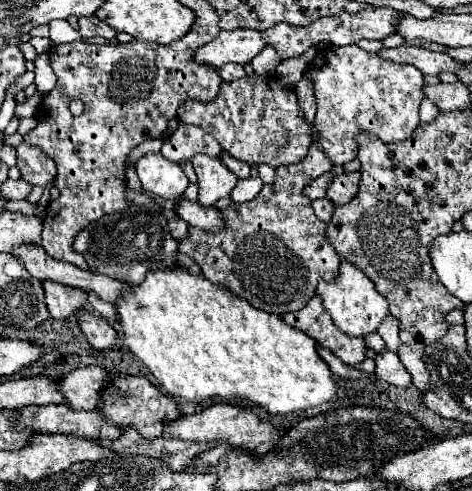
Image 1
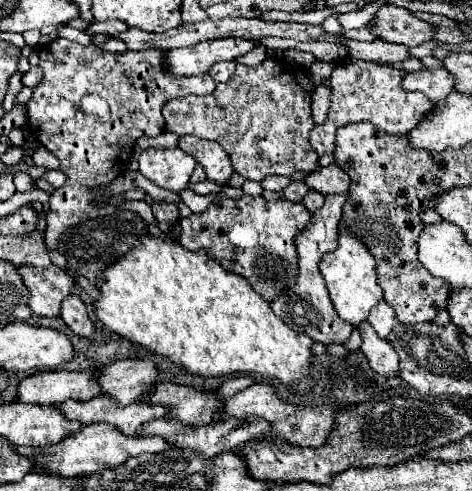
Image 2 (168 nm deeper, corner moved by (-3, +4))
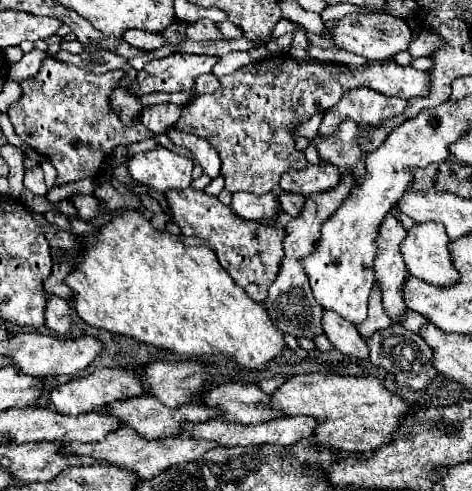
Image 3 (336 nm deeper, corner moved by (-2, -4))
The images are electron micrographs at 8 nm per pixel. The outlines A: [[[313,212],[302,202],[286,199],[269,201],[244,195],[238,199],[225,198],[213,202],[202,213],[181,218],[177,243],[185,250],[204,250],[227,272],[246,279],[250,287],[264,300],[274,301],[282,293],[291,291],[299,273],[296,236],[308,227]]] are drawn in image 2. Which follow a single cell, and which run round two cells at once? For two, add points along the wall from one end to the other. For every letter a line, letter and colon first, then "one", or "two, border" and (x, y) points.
A: one

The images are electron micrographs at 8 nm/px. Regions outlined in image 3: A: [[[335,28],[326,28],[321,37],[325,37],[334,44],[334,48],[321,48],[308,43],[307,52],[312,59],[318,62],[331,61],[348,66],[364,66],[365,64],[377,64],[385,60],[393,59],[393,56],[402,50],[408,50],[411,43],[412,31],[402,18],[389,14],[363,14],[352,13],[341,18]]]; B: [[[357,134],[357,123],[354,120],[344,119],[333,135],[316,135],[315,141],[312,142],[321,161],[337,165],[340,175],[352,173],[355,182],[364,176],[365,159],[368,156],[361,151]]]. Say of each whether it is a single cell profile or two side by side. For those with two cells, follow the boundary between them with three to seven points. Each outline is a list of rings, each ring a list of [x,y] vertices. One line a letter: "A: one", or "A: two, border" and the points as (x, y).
A: two, border (334, 47), (362, 55), (369, 59), (379, 59), (381, 61)
B: one

